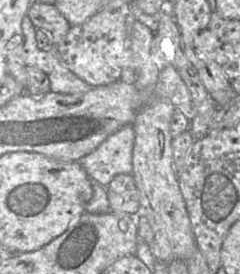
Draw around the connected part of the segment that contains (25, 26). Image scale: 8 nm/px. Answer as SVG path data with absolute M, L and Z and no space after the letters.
M25 16L21 24L23 35L22 57L27 65L42 70L49 78L50 92L60 94L80 94L92 87L71 72L61 61L57 52L46 52L38 48L36 27Z

